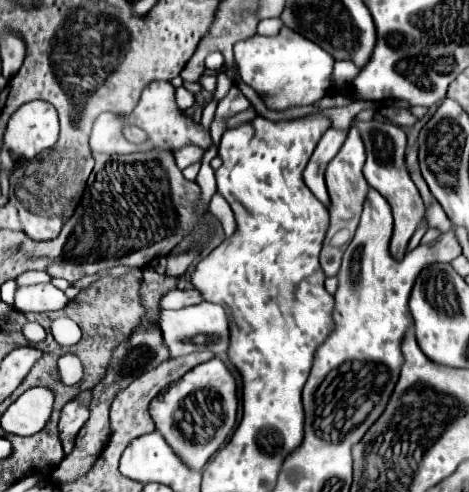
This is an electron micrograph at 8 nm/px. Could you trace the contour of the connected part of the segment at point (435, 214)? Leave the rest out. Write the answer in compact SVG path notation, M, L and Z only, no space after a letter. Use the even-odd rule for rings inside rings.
M435 204L431 210L429 210L429 226L431 228L437 228L439 232L449 232L453 228L451 220L447 218L447 214L443 212L443 208L439 204Z

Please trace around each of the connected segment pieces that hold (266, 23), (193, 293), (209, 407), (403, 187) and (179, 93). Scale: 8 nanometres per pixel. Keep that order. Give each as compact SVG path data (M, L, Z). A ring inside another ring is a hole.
M269 18L269 20L261 20L257 26L257 32L261 36L273 36L281 30L281 20L279 18Z
M189 288L189 290L171 290L171 294L163 296L161 300L161 308L185 308L185 306L193 306L203 302L203 296L199 294L199 290Z
M213 358L205 364L195 366L181 380L163 390L159 398L151 402L149 410L157 430L163 434L167 444L181 456L181 460L189 468L201 470L233 430L237 406L239 398L235 376L223 364L223 360Z
M355 122L353 126L361 130L363 142L367 148L367 162L363 168L365 180L391 204L393 218L395 218L395 230L393 230L389 248L391 248L391 256L395 260L401 260L405 256L407 242L415 234L419 222L423 220L423 212L425 212L419 190L413 186L413 180L409 178L409 172L405 168L405 144L407 144L405 132L391 122Z
M181 86L181 88L175 90L175 102L179 104L181 110L187 110L187 108L193 104L193 94L187 92L187 90Z

